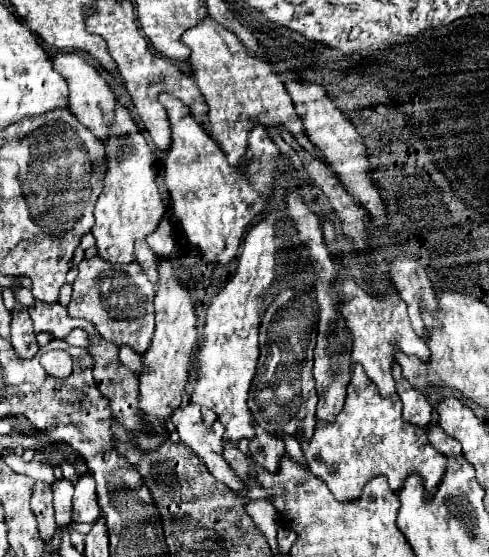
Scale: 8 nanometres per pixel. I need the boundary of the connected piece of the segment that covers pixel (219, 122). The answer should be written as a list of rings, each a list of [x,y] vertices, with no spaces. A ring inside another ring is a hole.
[[[207,16],[205,20],[197,22],[195,28],[187,28],[187,32],[181,36],[181,42],[191,50],[187,62],[209,106],[209,134],[223,148],[223,152],[233,164],[239,164],[239,160],[243,158],[247,134],[251,124],[255,122],[263,126],[283,124],[301,144],[307,144],[303,148],[307,148],[315,156],[319,154],[317,148],[305,138],[303,124],[299,124],[299,116],[295,116],[295,108],[291,104],[291,96],[287,94],[283,82],[277,78],[271,64],[263,58],[253,56],[235,32],[219,24],[213,16]]]

